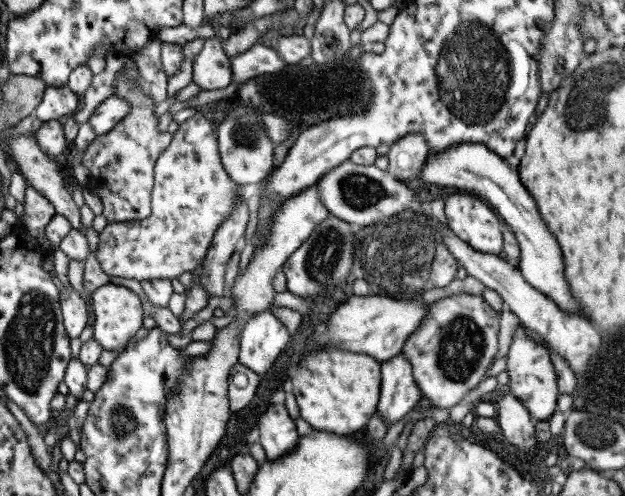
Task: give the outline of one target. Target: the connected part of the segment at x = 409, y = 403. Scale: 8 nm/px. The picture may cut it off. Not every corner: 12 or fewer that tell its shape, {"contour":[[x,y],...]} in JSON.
{"contour":[[410,362],[380,363],[378,411],[398,421],[418,403]]}

